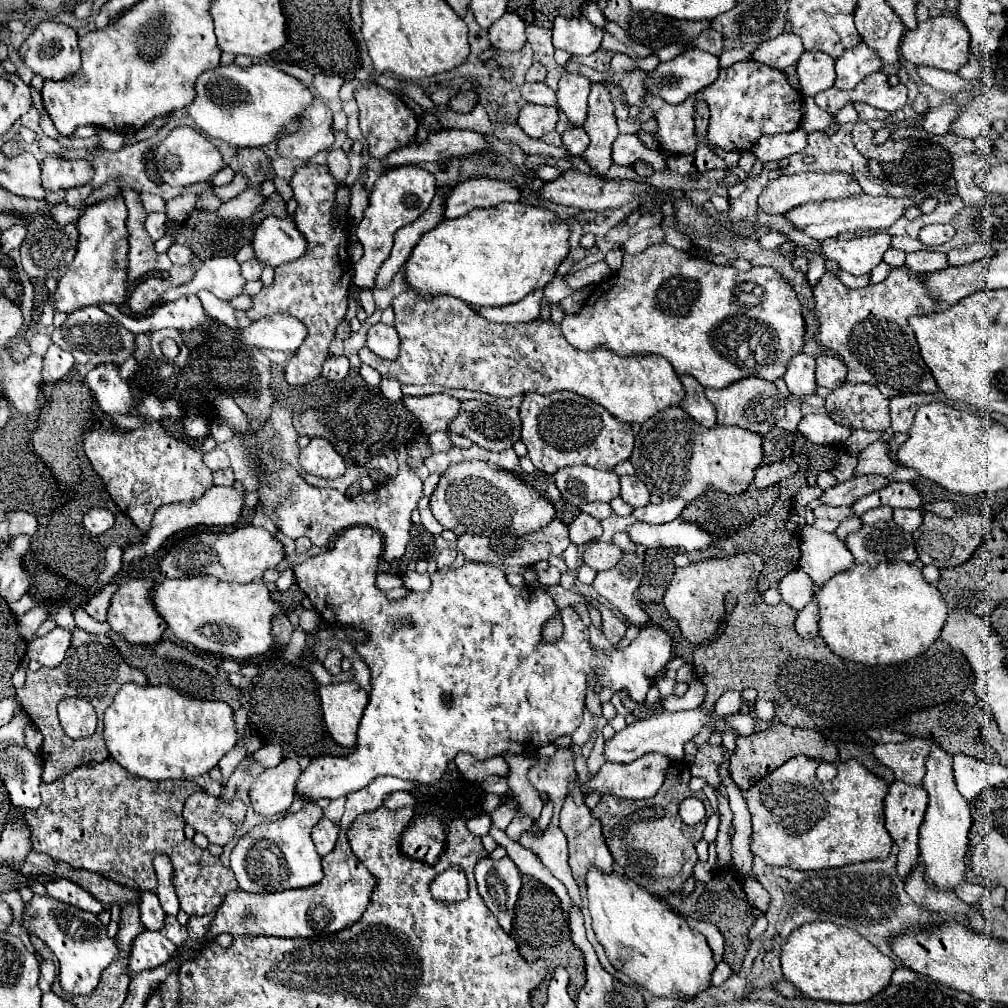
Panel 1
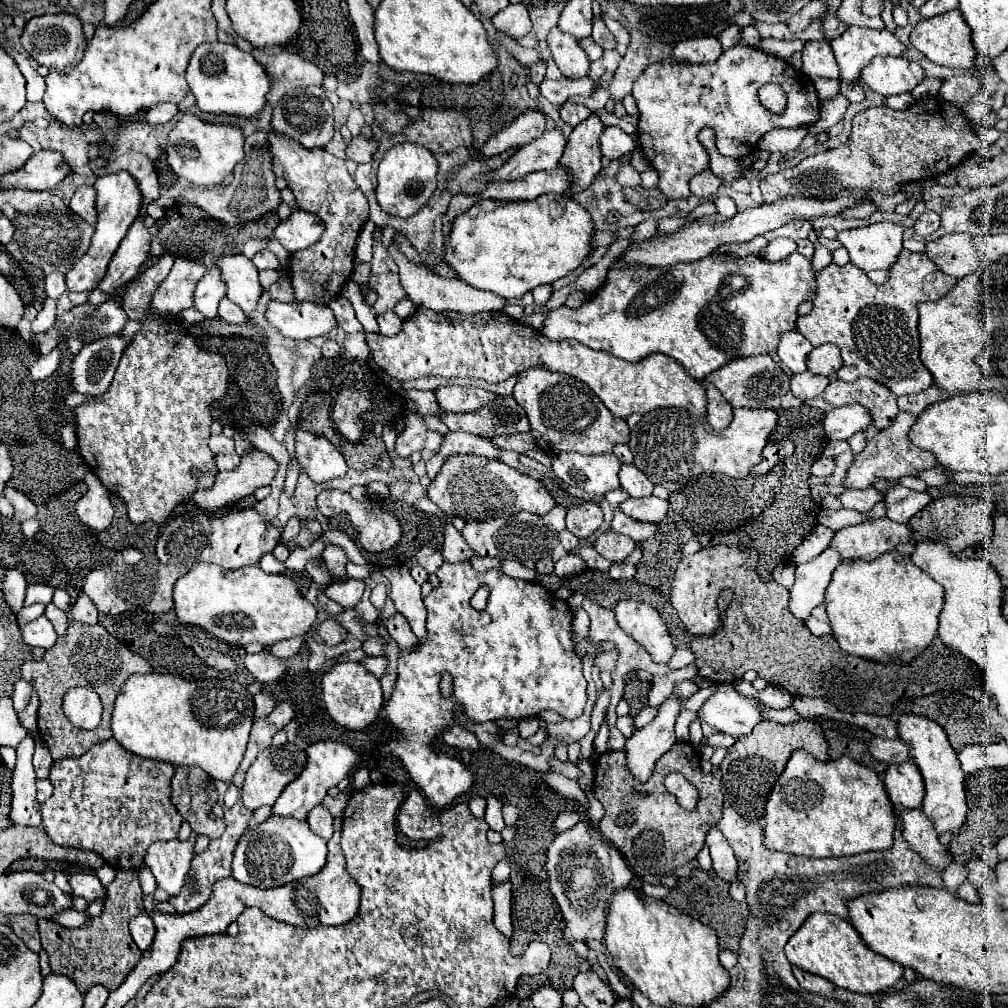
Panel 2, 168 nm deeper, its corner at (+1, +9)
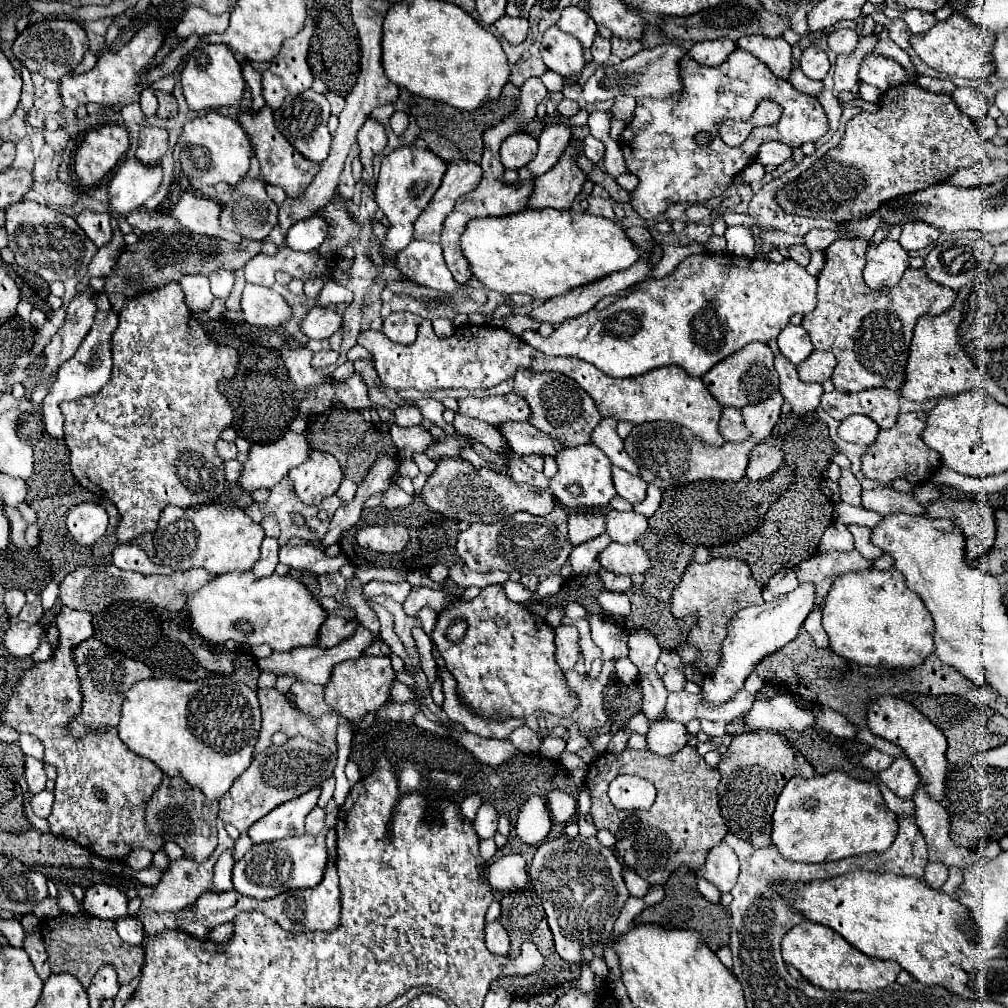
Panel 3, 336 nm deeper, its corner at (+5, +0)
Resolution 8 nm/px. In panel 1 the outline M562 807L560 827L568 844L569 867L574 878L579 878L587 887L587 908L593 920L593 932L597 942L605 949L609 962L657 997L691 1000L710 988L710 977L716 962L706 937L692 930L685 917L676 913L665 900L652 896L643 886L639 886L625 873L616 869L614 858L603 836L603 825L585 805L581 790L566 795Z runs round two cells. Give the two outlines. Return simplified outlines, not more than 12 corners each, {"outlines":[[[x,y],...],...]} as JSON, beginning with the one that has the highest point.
{"outlines":[[[581,790],[564,798],[560,827],[574,878],[611,872],[603,825]],[[617,869],[583,883],[595,938],[657,997],[710,988],[706,937]]]}

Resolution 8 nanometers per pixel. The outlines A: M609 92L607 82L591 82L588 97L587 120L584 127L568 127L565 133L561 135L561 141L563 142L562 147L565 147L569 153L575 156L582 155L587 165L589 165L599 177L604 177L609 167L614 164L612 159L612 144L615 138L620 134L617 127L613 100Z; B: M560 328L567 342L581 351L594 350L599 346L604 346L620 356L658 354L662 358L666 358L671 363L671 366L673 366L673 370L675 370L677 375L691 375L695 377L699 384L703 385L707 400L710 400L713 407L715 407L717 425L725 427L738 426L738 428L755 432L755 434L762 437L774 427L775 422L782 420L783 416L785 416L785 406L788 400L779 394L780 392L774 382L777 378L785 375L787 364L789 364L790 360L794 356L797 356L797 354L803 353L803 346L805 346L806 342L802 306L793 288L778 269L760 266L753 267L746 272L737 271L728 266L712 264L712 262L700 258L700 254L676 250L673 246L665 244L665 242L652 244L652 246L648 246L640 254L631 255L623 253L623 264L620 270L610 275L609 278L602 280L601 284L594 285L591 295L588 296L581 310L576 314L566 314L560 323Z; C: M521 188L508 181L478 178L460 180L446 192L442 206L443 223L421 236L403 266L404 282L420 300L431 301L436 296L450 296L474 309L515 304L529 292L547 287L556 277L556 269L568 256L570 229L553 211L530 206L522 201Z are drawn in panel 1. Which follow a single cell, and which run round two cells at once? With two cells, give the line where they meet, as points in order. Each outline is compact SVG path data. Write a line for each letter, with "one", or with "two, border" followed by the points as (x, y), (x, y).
A: two, border (584, 127), (589, 142), (582, 154)
B: two, border (773, 383), (759, 376), (751, 376), (738, 379), (725, 387), (706, 387), (704, 389)
C: two, border (521, 201), (502, 201), (490, 207), (475, 207), (467, 213), (444, 220)

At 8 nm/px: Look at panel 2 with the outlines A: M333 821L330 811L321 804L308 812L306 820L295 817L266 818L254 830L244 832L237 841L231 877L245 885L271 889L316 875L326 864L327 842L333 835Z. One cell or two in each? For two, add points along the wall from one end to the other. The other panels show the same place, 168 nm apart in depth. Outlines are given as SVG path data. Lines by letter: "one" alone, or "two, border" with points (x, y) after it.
A: two, border (306, 820), (309, 828), (327, 841)

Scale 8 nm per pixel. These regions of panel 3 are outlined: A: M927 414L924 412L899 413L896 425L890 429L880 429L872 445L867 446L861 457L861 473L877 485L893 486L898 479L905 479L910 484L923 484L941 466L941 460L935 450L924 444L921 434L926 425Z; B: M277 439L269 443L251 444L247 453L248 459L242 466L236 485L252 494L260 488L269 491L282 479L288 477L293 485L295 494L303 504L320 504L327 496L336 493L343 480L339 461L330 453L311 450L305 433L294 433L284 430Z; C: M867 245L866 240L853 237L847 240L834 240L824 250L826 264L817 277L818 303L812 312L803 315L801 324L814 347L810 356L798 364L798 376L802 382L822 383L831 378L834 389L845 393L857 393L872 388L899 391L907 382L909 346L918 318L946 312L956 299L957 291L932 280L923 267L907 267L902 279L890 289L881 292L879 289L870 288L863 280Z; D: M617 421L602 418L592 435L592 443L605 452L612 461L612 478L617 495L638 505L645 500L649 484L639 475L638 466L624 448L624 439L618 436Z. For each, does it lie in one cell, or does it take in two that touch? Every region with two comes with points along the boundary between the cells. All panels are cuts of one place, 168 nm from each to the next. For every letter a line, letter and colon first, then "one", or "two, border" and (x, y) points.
A: one
B: two, border (311, 450), (307, 458), (302, 463), (294, 466), (287, 476)
C: two, border (814, 350), (827, 350), (835, 358), (836, 362), (831, 377)
D: two, border (613, 466), (617, 465), (638, 475)

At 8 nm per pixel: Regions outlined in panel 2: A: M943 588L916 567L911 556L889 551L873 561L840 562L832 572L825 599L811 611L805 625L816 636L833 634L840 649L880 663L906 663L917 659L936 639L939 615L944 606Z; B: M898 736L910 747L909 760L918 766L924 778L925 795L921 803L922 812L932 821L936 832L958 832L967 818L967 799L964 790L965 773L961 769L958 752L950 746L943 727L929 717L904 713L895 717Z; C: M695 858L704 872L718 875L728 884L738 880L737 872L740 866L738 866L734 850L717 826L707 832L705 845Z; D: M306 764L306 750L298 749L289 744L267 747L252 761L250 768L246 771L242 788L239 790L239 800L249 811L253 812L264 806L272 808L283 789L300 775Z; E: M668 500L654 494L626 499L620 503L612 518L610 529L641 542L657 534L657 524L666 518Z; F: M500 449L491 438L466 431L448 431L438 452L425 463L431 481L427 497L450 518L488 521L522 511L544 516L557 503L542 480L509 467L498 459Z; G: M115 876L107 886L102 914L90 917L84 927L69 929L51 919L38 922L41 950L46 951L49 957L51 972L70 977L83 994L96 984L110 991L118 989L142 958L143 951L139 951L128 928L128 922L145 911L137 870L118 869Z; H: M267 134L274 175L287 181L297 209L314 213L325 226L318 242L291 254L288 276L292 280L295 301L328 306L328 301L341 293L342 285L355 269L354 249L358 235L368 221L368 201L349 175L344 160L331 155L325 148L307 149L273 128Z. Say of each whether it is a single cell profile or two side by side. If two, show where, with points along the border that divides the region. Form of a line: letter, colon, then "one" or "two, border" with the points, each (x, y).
A: two, border (823, 603), (830, 629), (833, 633)
B: one
C: two, border (705, 843), (712, 862), (713, 873)
D: one
E: two, border (617, 510), (636, 520), (656, 524)
F: two, border (497, 459), (480, 454), (453, 452), (443, 460), (435, 476), (431, 479)
G: one
H: one

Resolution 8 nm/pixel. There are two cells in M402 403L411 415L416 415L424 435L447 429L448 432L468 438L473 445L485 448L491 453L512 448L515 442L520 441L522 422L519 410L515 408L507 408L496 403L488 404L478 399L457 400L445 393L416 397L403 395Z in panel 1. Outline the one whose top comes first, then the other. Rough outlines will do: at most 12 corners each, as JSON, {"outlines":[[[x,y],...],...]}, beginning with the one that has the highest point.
{"outlines":[[[445,393],[402,403],[416,415],[424,435],[445,430],[460,400]],[[460,400],[448,432],[498,453],[520,441],[518,409]]]}

